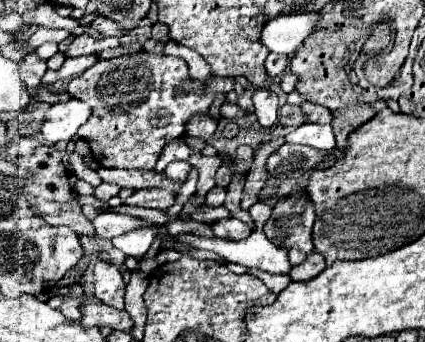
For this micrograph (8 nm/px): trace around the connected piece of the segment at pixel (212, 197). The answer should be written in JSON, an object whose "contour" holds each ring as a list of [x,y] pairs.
{"contour":[[[214,186],[214,188],[206,194],[206,204],[208,204],[208,206],[222,206],[224,194],[226,194],[226,190],[224,190],[222,186]]]}

